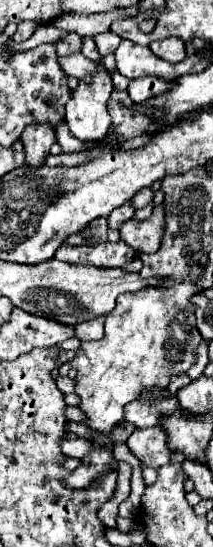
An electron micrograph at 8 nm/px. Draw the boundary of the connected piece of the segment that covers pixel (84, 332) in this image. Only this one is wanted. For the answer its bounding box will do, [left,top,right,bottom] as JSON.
[74,318,104,340]

